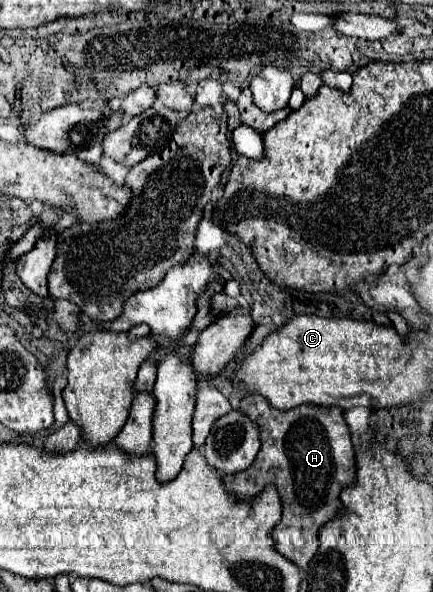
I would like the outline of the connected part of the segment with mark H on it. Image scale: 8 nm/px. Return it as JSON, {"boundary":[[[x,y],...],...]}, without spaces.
{"boundary":[[[260,396],[244,398],[240,402],[240,408],[246,410],[250,418],[254,418],[254,422],[260,424],[262,448],[250,468],[238,474],[226,474],[224,484],[234,496],[242,496],[244,500],[250,496],[256,496],[266,484],[274,484],[278,488],[278,494],[284,506],[284,516],[272,532],[276,540],[276,550],[302,568],[312,560],[312,556],[318,550],[318,528],[324,522],[332,520],[338,514],[338,506],[342,506],[338,500],[340,490],[354,480],[354,448],[352,448],[348,426],[342,418],[342,410],[336,406],[326,408],[326,406],[316,406],[316,404],[304,404],[292,410],[278,410],[266,404],[266,400]]]}

